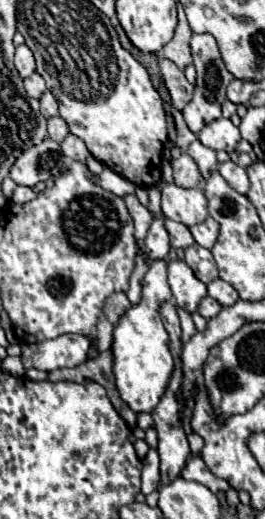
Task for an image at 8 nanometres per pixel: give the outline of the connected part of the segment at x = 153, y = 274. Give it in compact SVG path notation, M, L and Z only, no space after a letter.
M164 259L152 261L148 273L144 275L142 301L136 307L130 307L114 329L112 353L114 353L116 389L134 413L150 413L160 403L168 387L168 379L174 371L174 357L168 349L168 333L158 315L160 303L172 297L166 273L168 261Z

